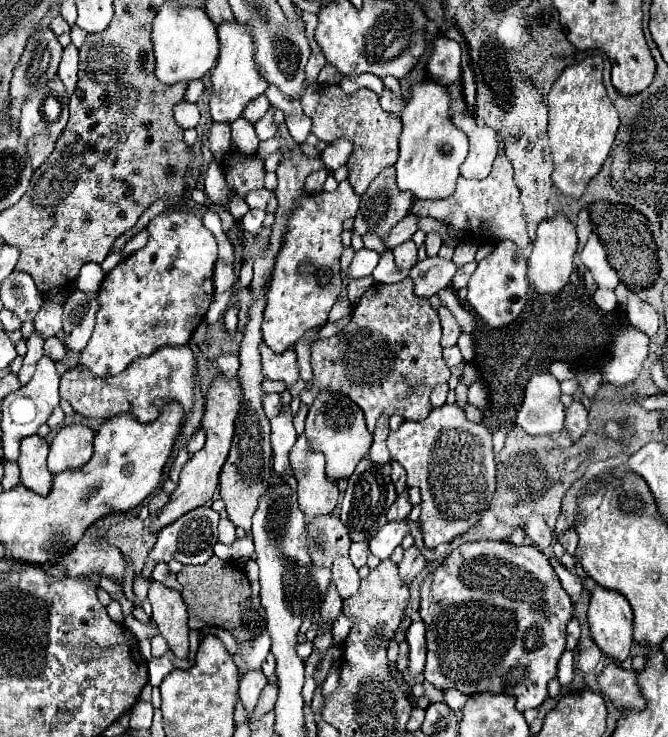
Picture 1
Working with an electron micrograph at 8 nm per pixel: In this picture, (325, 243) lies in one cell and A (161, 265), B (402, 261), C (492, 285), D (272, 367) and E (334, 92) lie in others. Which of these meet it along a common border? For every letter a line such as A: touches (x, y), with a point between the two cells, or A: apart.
A: apart
B: apart
C: apart
D: touches (274, 350)
E: touches (352, 187)

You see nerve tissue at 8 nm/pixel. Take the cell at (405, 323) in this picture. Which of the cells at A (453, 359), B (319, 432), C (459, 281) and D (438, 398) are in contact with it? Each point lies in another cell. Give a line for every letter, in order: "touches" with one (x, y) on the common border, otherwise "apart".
A: touches (444, 359)
B: touches (351, 400)
C: apart
D: touches (431, 393)

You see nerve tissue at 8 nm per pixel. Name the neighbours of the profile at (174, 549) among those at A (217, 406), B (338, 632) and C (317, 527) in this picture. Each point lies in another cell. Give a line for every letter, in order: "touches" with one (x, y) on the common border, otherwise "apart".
A: touches (181, 516)
B: apart
C: apart

